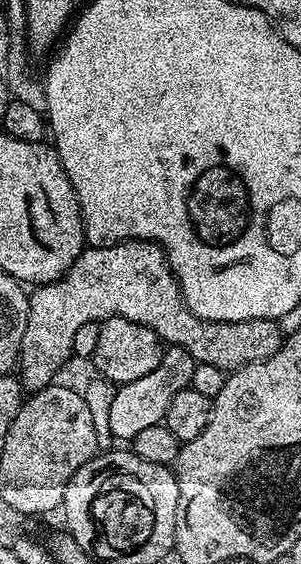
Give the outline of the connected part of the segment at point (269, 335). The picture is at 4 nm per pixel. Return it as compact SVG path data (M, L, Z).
M120 241L118 245L101 245L98 247L84 248L82 255L76 259L67 272L63 276L57 278L49 285L40 285L30 294L27 302L27 330L23 336L23 342L19 348L19 360L17 362L17 376L19 382L23 384L24 390L28 394L38 393L46 385L52 384L56 380L55 377L59 373L59 368L66 363L67 360L72 360L73 354L71 348L73 347L73 335L77 335L77 330L85 323L90 321L104 321L110 317L124 317L125 319L133 319L133 323L141 323L149 326L157 336L162 339L168 346L178 347L187 352L189 356L200 365L212 365L224 371L234 371L236 369L244 369L249 363L257 363L269 359L269 355L277 355L277 351L282 347L285 334L280 328L278 320L270 321L269 319L245 319L244 321L206 321L195 314L192 309L187 308L181 303L181 294L179 291L179 282L175 280L175 274L171 271L171 266L167 263L167 255L163 252L160 246L156 245L154 241Z

